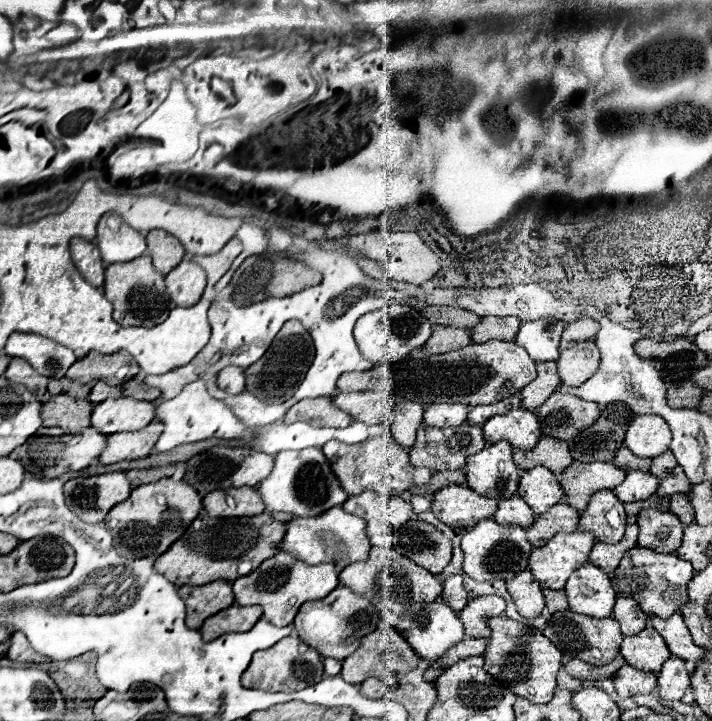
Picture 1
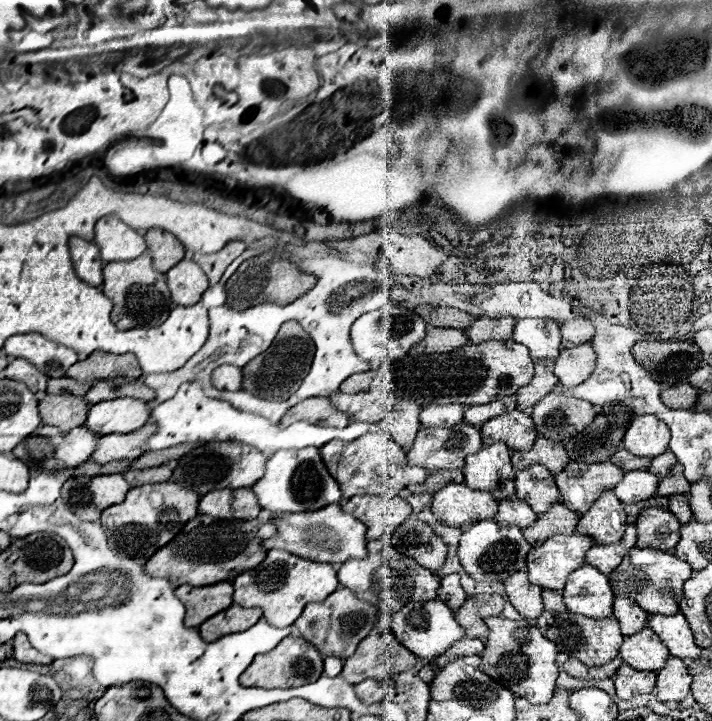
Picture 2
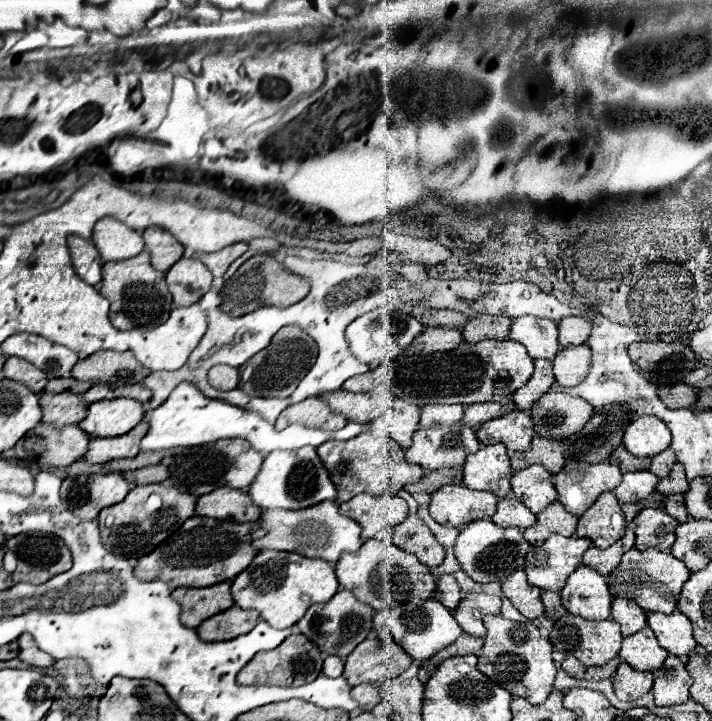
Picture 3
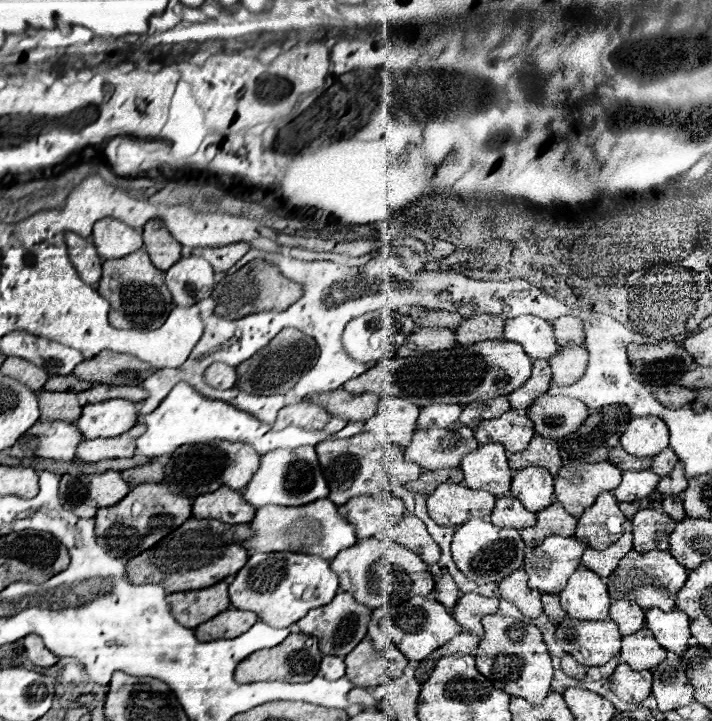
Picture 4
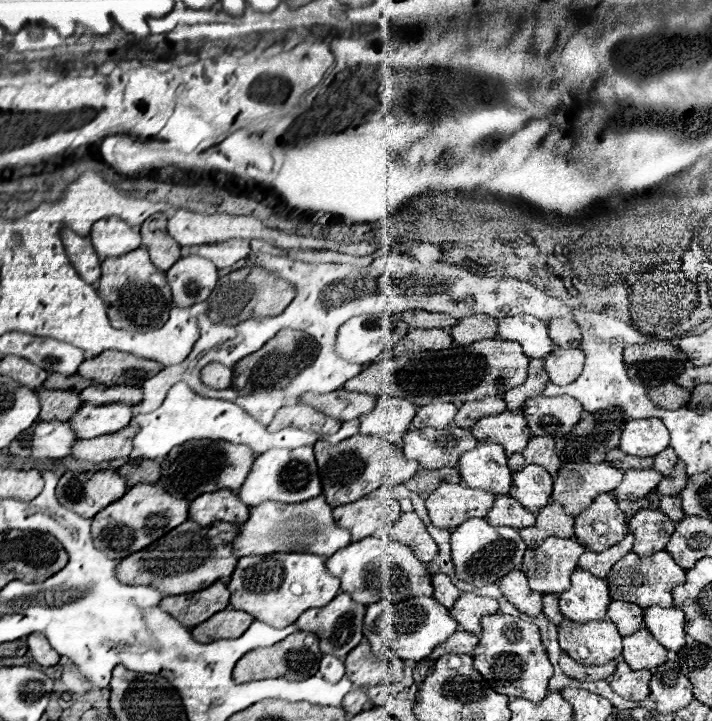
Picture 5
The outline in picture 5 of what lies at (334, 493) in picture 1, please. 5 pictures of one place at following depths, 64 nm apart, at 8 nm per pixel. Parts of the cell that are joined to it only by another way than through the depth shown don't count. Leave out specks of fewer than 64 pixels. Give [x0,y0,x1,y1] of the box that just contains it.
[240,446,322,506]

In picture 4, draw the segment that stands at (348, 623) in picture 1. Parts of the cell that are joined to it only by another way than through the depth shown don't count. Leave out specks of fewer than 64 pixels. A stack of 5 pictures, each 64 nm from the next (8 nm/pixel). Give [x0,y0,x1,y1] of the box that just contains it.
[298,592,370,656]

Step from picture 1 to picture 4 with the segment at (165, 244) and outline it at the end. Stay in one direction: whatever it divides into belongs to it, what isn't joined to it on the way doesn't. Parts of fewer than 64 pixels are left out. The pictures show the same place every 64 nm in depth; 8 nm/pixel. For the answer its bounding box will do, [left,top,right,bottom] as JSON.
[142,222,182,270]

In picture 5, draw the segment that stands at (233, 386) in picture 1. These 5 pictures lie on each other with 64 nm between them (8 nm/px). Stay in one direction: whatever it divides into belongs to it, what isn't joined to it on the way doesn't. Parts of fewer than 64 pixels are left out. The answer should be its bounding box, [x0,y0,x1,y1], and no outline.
[200,362,234,390]

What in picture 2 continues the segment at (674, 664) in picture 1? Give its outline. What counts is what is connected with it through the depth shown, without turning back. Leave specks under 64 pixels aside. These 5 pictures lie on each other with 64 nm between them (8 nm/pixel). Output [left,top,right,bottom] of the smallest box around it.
[656,658,692,702]

